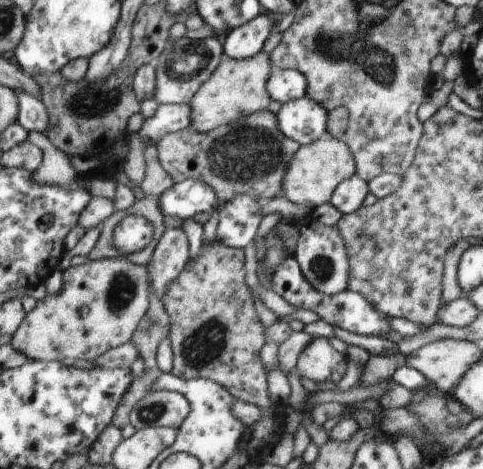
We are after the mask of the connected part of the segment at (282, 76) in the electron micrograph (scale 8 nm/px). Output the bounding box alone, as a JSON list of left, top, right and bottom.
[267,67,307,104]

